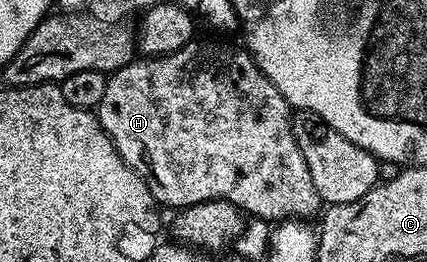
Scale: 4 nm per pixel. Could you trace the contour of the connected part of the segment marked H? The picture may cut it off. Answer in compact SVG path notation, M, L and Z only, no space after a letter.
M193 39L185 47L172 53L166 53L163 57L136 59L125 67L116 69L108 76L105 95L101 98L97 116L101 127L117 147L121 159L125 159L127 166L147 182L149 191L160 206L172 205L172 210L175 211L188 209L191 205L206 201L228 201L236 205L244 214L268 223L292 219L311 219L311 216L314 218L320 212L321 202L317 195L317 187L313 183L313 175L309 175L309 163L305 163L305 155L301 155L301 147L295 138L293 120L291 121L292 106L287 104L281 91L277 91L277 87L272 81L259 70L259 66L255 64L255 60L252 59L246 48L230 49L227 45L214 45L211 41L199 40Z

